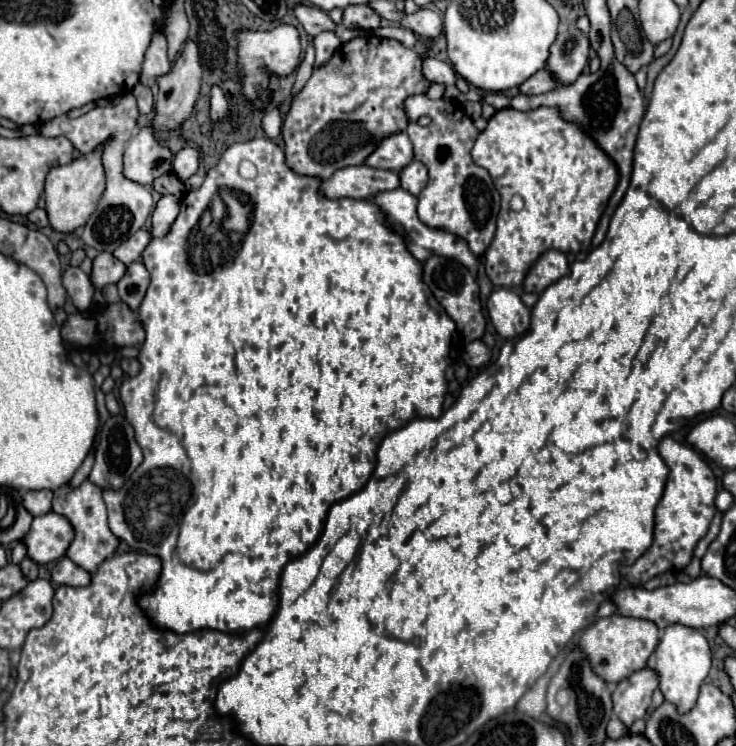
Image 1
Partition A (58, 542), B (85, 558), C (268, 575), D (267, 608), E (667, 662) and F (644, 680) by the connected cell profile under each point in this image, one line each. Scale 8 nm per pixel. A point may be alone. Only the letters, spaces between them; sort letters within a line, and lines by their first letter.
A
B
C D
E
F

